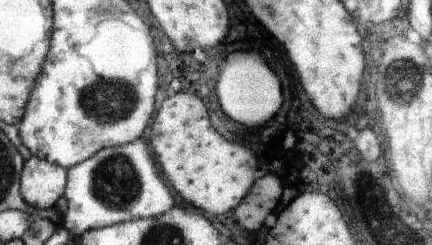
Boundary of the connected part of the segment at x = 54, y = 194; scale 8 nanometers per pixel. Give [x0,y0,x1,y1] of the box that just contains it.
[23,157,70,209]

